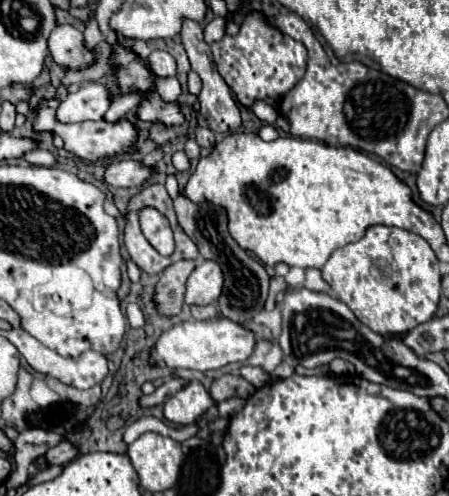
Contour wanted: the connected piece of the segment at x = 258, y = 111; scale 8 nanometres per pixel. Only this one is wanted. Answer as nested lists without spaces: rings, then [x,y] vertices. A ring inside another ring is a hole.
[[[256,101],[254,107],[252,107],[252,111],[254,111],[254,115],[256,115],[260,121],[266,121],[266,123],[270,123],[270,125],[276,123],[278,113],[276,113],[270,105],[266,105],[264,101]]]

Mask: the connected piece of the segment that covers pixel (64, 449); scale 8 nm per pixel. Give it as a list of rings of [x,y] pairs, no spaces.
[[[62,441],[56,447],[48,449],[46,459],[50,465],[66,465],[66,463],[74,461],[78,457],[78,453],[80,453],[78,447],[74,447],[70,441]]]

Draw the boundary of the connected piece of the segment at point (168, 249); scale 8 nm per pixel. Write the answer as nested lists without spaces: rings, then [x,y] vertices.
[[[144,207],[138,211],[140,227],[148,243],[160,253],[160,255],[172,255],[174,253],[174,237],[168,219],[152,207]]]

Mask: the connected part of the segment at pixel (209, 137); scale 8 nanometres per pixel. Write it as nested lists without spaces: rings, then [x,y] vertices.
[[[198,125],[198,127],[194,129],[194,135],[196,135],[196,143],[198,143],[200,147],[212,147],[212,145],[214,145],[214,133],[212,133],[208,127]]]

